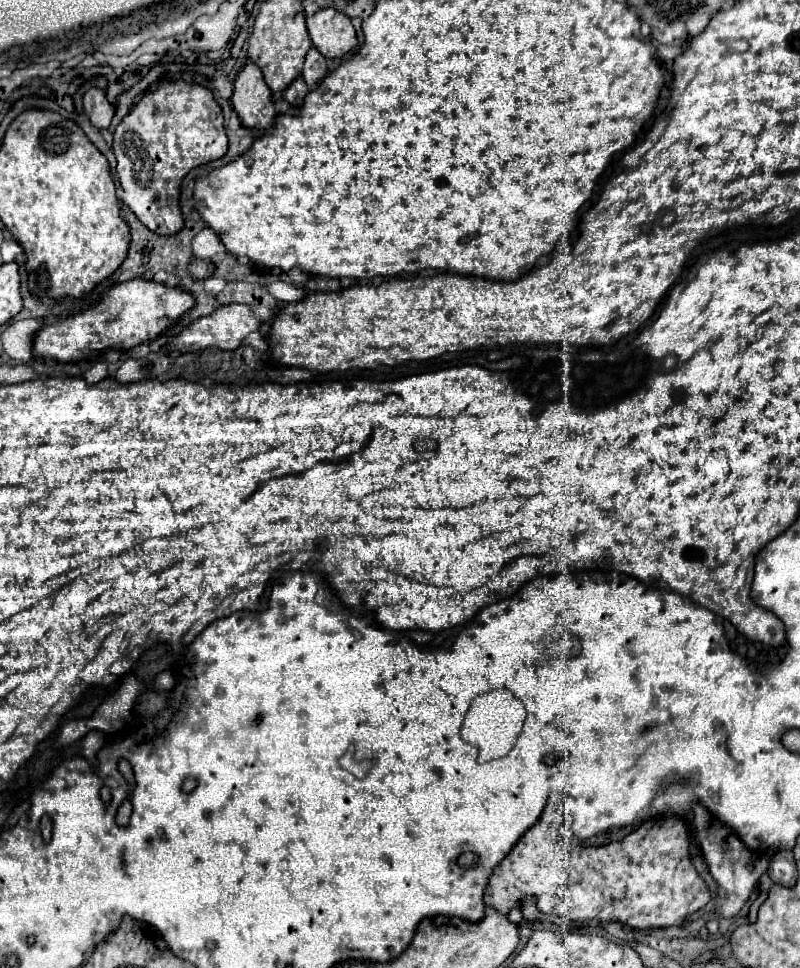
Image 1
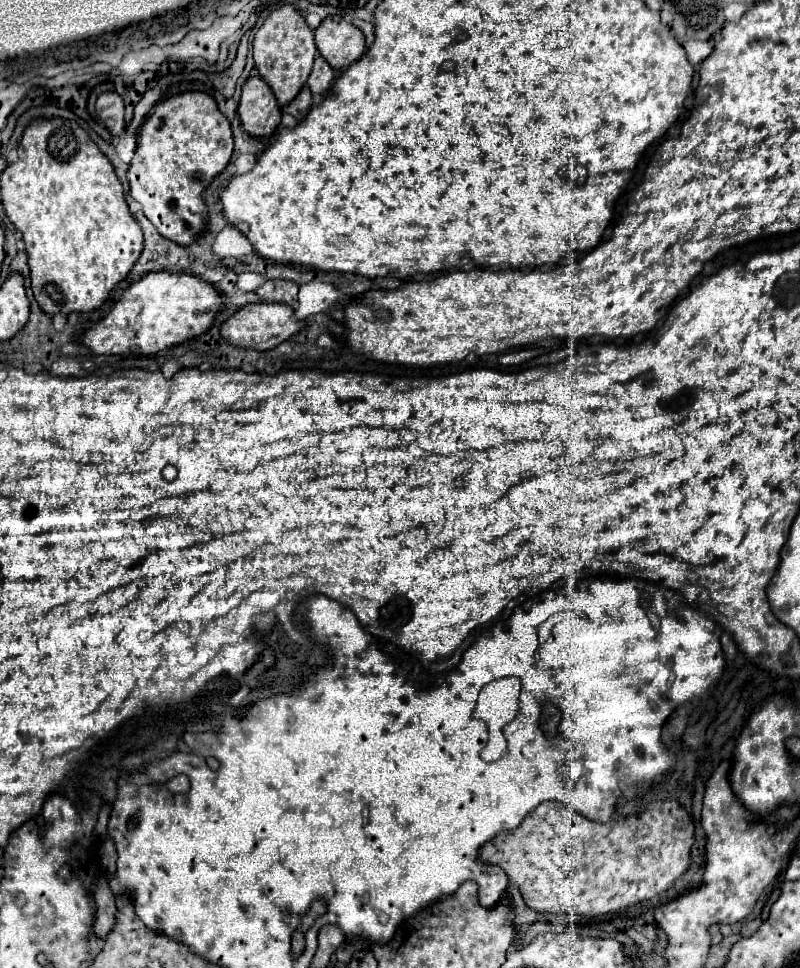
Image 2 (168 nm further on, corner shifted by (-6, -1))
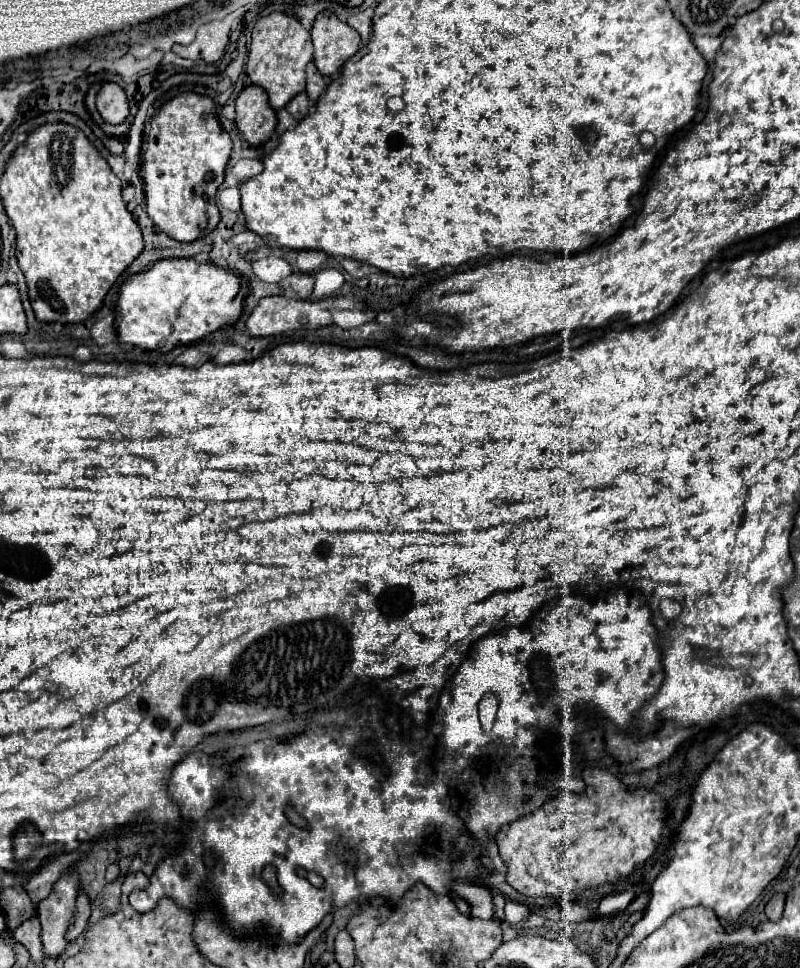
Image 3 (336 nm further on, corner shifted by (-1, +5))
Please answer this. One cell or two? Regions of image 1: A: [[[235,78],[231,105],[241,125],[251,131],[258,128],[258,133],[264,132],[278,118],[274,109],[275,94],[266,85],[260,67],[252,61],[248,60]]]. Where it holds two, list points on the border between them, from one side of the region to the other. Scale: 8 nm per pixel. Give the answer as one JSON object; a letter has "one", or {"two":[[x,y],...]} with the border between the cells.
{"A":"one"}

